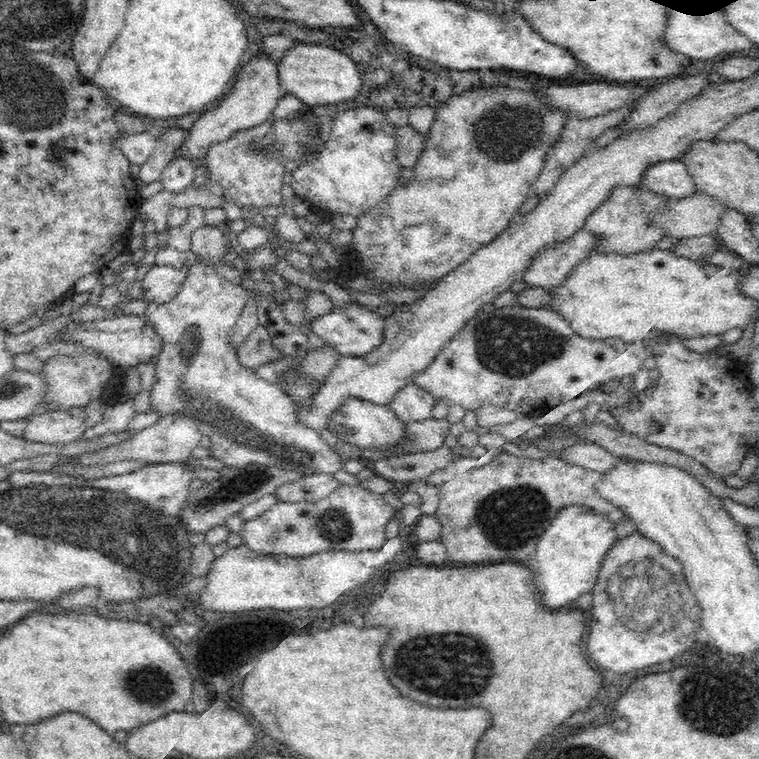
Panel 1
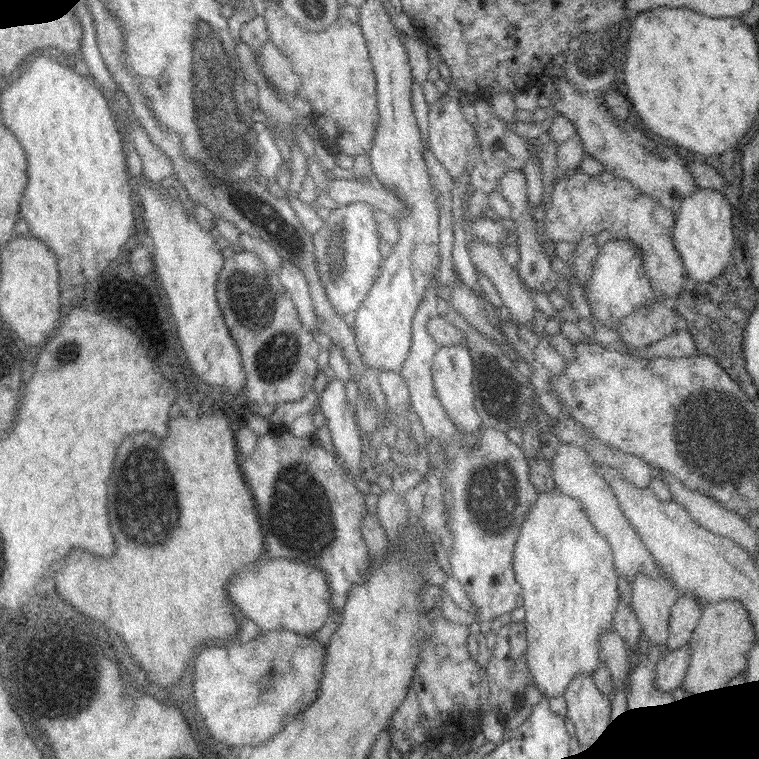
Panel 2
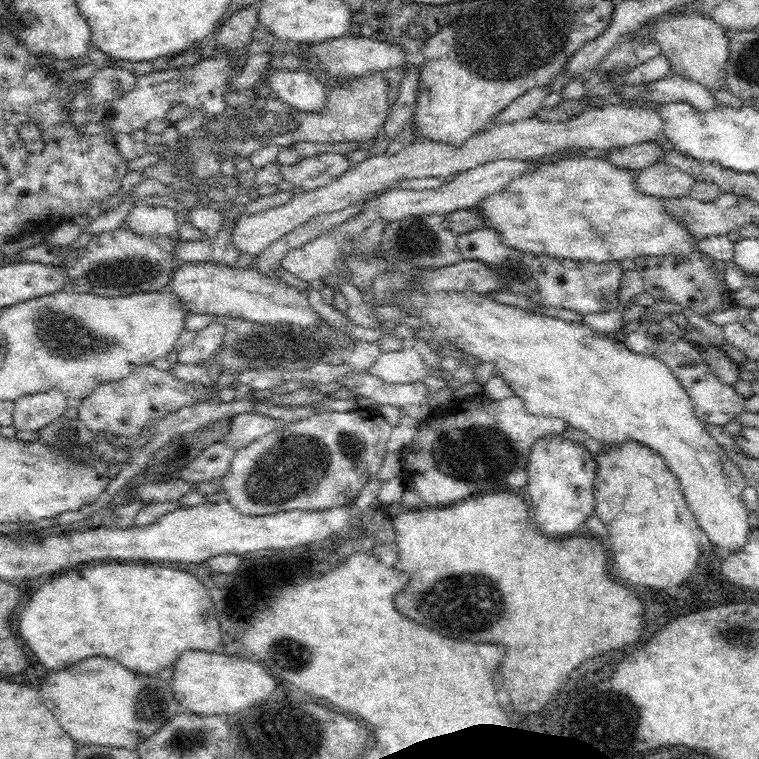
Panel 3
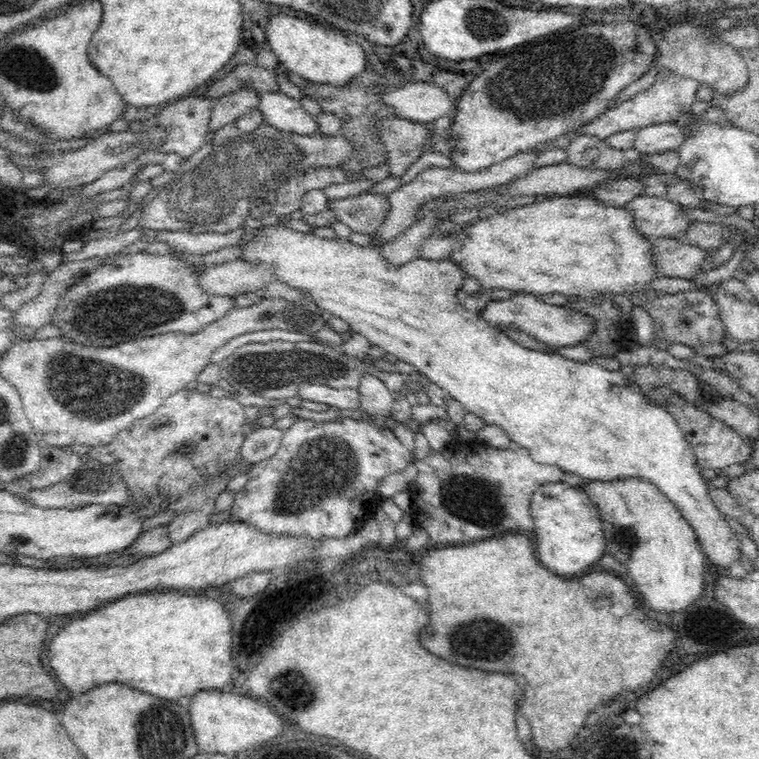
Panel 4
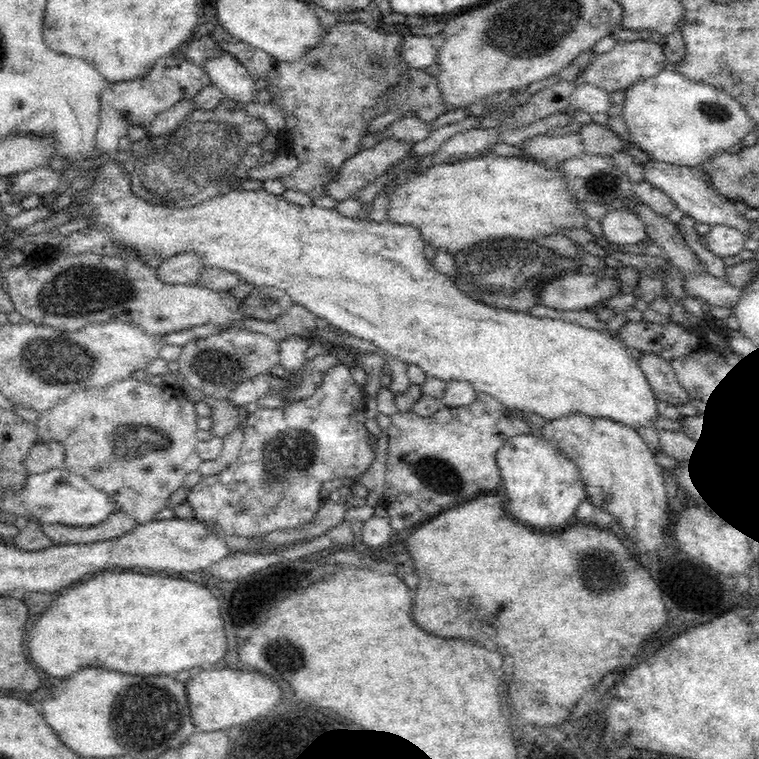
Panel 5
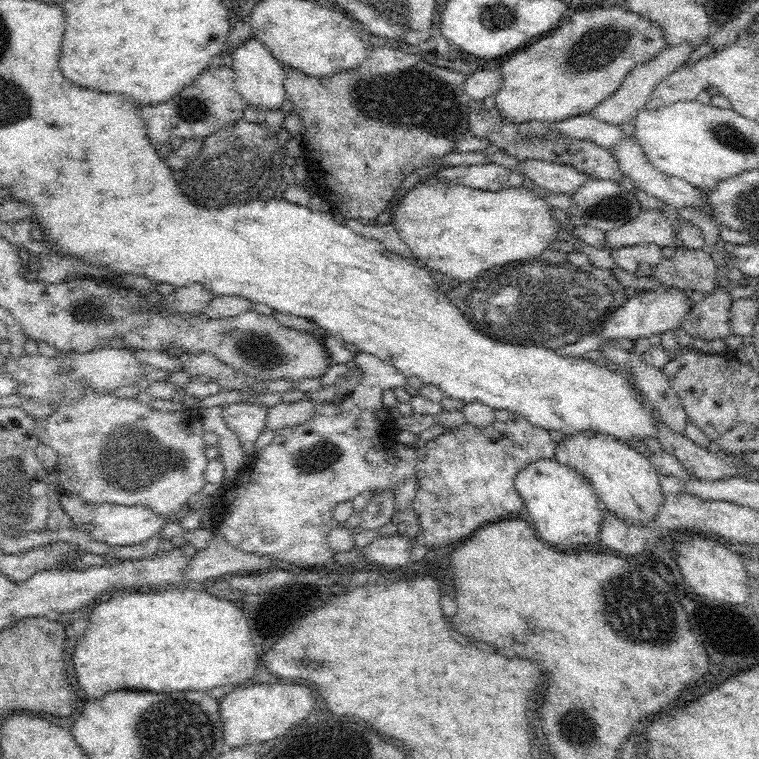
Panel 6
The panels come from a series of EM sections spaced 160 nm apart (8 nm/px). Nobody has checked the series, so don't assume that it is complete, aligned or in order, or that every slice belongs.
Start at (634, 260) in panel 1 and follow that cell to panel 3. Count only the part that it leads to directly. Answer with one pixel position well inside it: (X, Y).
(587, 209)

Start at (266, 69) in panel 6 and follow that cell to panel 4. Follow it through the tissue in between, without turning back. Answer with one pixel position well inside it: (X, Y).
(282, 112)

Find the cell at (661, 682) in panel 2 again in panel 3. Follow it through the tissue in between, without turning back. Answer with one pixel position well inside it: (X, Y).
(673, 89)

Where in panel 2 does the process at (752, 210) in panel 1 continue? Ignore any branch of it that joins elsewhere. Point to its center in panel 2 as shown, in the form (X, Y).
(720, 646)

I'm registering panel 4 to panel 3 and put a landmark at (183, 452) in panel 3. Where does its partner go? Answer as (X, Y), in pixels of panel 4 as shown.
(216, 469)

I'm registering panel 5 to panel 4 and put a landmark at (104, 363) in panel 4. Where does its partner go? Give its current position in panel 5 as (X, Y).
(74, 336)

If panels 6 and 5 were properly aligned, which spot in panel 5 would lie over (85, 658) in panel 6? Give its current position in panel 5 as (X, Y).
(57, 635)

